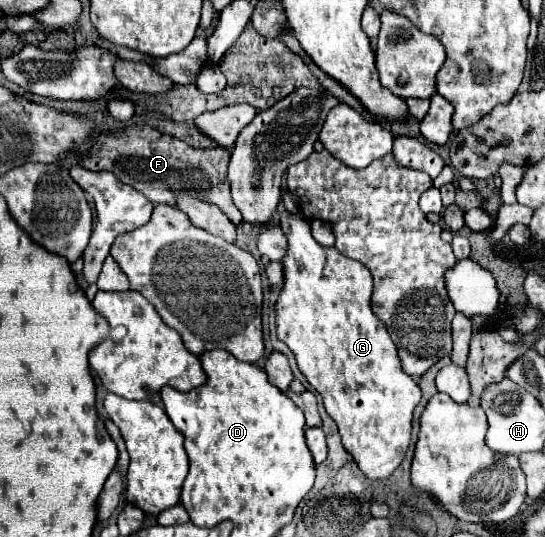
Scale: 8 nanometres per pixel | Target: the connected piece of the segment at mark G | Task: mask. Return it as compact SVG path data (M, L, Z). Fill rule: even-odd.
M283 210L281 230L289 240L289 248L283 260L285 284L275 304L277 336L295 354L297 366L309 384L323 396L325 410L335 420L341 442L357 462L359 470L369 480L389 478L409 448L413 410L421 400L421 390L417 382L401 370L395 344L389 338L383 322L371 310L373 278L369 270L361 266L361 262L353 262L351 258L337 254L335 248L323 248L317 244L305 216L293 216L291 212Z

